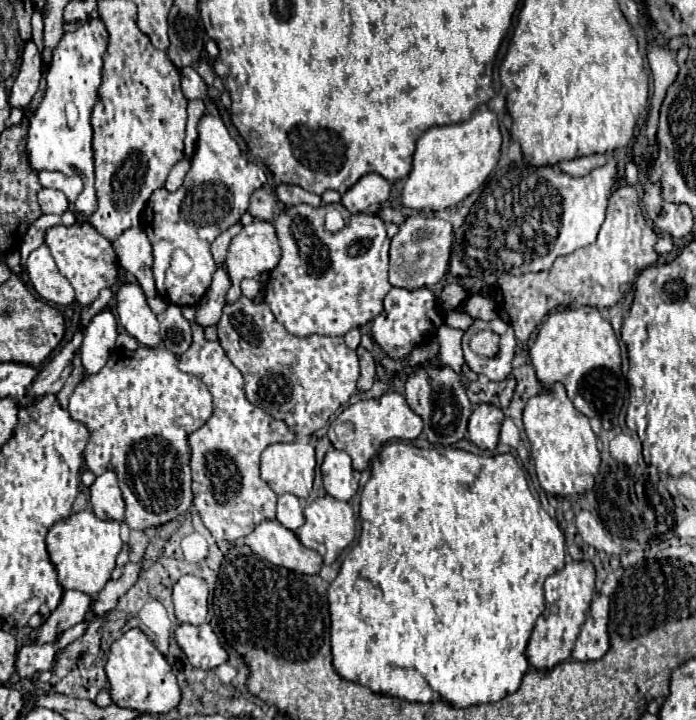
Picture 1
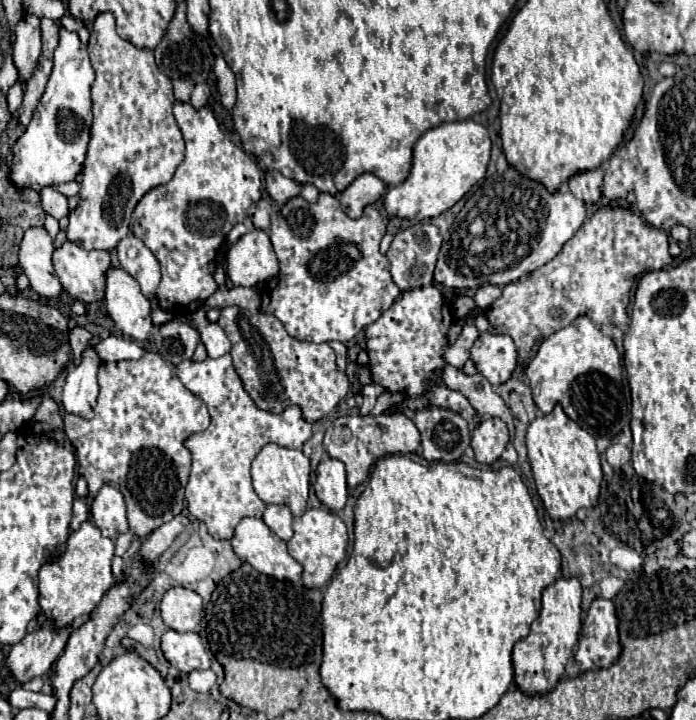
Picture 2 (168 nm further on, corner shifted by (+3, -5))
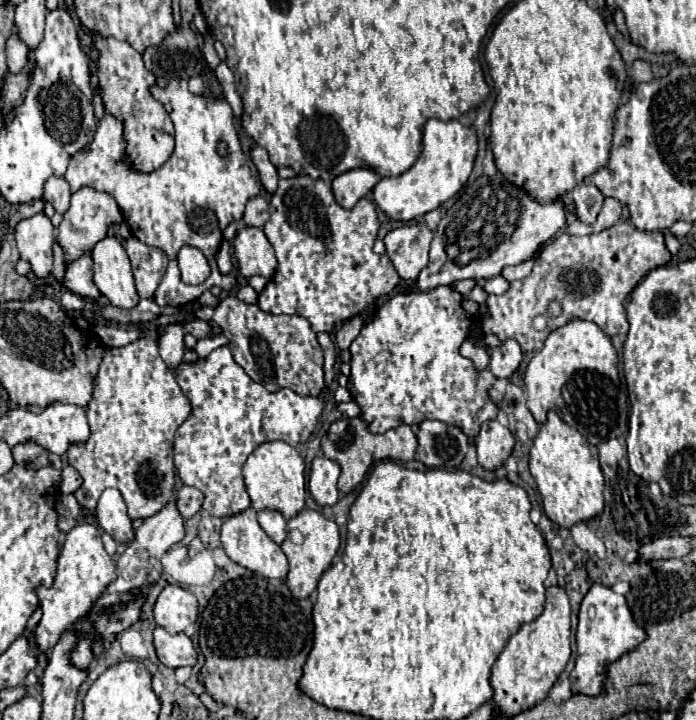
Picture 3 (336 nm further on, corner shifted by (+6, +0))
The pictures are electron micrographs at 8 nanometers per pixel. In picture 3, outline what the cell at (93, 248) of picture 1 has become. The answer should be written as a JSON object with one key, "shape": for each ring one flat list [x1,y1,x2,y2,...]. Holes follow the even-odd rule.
{"shape":[[84,252,80,258,66,264,66,276,64,276,62,284,70,292,74,292,82,298,88,298,88,300,96,300,100,296,98,288,92,282,92,256,90,256,90,252]]}

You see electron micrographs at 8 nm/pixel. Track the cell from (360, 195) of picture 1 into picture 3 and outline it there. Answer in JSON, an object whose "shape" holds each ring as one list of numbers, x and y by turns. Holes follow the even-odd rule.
{"shape":[[368,168,348,170,334,178,332,192,334,192,336,202,342,208,350,210,350,208,354,208,354,204,360,198,364,198,372,192,372,188,378,184,378,180,380,180,380,176,374,170,368,170]]}

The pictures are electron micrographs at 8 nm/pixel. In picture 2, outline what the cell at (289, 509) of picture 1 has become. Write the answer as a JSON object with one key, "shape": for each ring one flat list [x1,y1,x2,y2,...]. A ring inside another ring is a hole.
{"shape":[[267,505,267,509,265,509,265,513,263,513,261,519,283,541,291,539,291,535,293,535,293,529,291,529,293,515,291,515,291,511,289,511,287,505]]}

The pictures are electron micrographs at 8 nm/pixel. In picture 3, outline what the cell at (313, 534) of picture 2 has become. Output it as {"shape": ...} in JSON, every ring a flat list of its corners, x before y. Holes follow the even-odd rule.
{"shape":[[304,508,287,522,288,536,282,542,282,550,290,562,290,572,286,576,286,584,296,598,308,598,316,586,320,576,330,568,338,548,340,548,340,532,334,520,324,518,318,510]]}

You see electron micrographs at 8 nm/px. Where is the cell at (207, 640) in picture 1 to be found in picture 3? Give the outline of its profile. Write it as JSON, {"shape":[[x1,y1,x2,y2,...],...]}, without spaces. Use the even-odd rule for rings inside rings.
{"shape":[[158,626,154,630,154,646,158,660,170,668,194,666,198,662,198,652,184,632,168,634,164,628]]}

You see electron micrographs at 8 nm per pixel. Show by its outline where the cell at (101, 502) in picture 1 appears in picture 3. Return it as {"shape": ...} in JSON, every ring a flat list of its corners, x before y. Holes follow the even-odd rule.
{"shape":[[106,488,96,506,96,520,100,528,116,542,132,542,132,520,126,514,126,504,116,488]]}

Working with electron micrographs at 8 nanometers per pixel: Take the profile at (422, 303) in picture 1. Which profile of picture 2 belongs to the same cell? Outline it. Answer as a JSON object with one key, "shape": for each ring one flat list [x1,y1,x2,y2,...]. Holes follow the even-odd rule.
{"shape":[[435,285,419,287,411,291,403,291,395,303,365,329,367,339,367,355,373,383,381,385,389,393,403,393,403,401,385,413,391,415,395,411,419,411,427,407,439,407,459,413,471,427,481,423,481,417,471,407,467,397,459,391,451,391,443,385,443,377,435,377,435,371,443,375,447,361,443,353,449,349,447,333,453,325,453,313,449,301,441,295]]}

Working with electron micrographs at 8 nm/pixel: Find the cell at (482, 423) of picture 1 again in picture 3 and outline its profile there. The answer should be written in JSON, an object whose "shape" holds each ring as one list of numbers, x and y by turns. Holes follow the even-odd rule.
{"shape":[[488,420,482,424,474,446,478,452,478,464,486,470,496,470,512,454,514,436,498,420]]}

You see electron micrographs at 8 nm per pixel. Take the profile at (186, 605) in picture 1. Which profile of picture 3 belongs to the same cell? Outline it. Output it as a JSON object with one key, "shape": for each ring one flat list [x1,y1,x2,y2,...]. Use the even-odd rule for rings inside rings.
{"shape":[[168,584,156,604,154,604,154,620,158,626,168,630,170,634,184,632,186,626,194,624,198,618,198,600,196,596,178,586,178,584]]}

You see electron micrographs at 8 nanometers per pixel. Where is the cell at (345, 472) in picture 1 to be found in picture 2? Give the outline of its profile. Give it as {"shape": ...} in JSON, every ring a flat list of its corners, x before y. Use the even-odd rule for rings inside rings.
{"shape":[[325,459,315,471,315,495,329,511,341,511,347,501,345,465,337,459]]}

